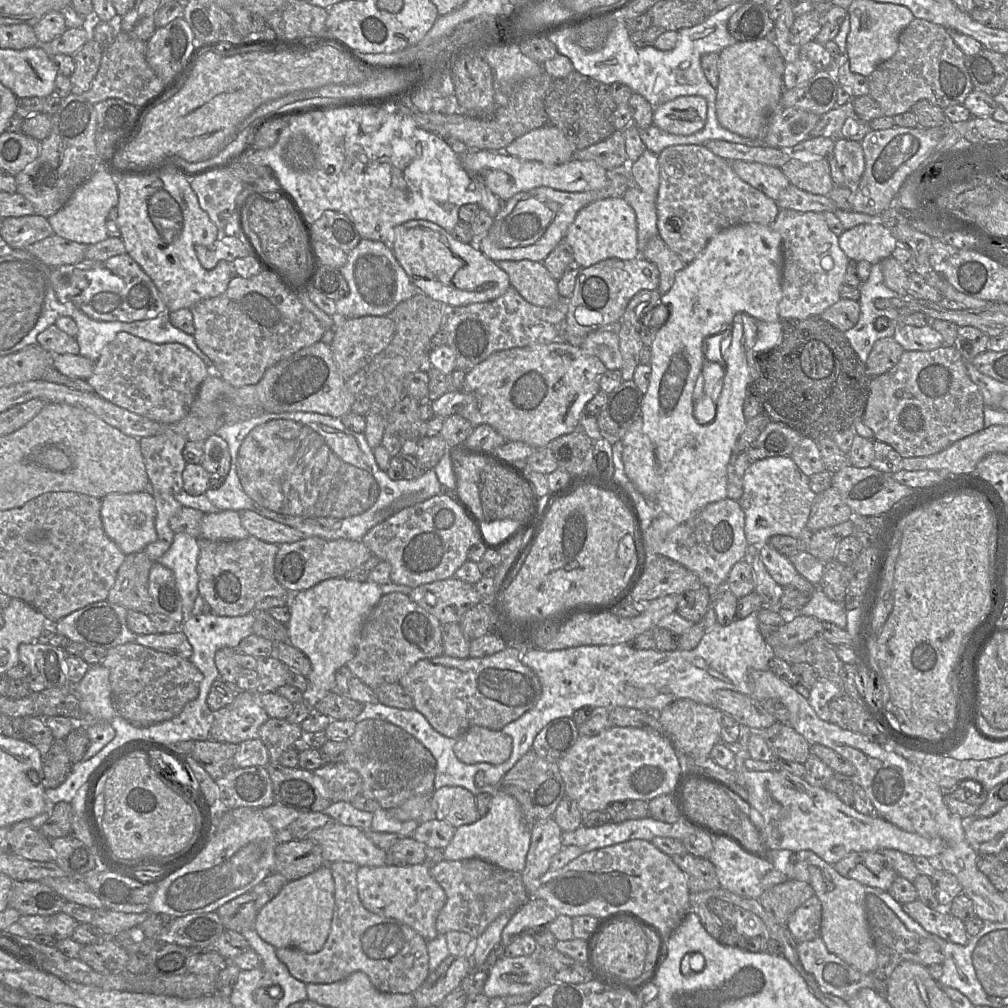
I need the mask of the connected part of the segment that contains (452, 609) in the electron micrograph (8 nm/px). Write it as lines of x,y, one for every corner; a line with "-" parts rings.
456,577
419,585
408,596
442,625
459,624
463,615
482,601
474,585

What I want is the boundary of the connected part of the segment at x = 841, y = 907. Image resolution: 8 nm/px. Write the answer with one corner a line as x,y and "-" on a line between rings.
811,850
797,852
810,873
810,885
822,905
820,937
829,952
865,974
873,974
877,967
876,949
870,935
866,918
865,886
857,880
846,878
835,867

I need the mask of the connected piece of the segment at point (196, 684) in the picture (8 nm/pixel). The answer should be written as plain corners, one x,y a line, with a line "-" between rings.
128,642
107,649
107,655
100,664
110,671
112,702
116,714
133,725
141,727
170,720
177,716
187,703
198,696
203,679
203,674
190,659
156,651
135,642

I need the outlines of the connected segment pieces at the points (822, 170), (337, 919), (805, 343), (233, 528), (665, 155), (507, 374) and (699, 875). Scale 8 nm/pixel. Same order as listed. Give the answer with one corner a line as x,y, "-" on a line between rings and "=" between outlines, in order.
791,158
780,169
791,185
805,192
828,196
834,188
827,158
=
334,862
329,867
335,883
335,906
331,929
323,948
317,953
278,948
278,959
294,978
305,984
329,984
361,971
381,992
413,993
429,975
427,941
406,924
370,912
363,906
357,889
360,866
352,862
=
810,316
806,319
786,319
781,320
782,334
779,343
776,347
767,349
756,356
756,362
759,364
760,376
749,383
749,395
754,396
762,407
762,413
768,416
770,423
778,423
786,425
792,430
799,433
803,438
809,438
814,441
822,438
833,438
836,434
849,429
854,429
857,421
862,421
868,404
870,395
870,386
872,376
867,373
865,363
858,357
850,342
845,337
844,332
841,332
829,322
823,320
821,316
=
223,510
204,514
201,522
201,538
218,540
241,540
249,533
242,526
239,512
=
673,145
663,149
658,154
659,163
659,175
660,175
660,186
658,190
658,195
656,198
656,210
657,210
657,229
658,236
665,242
665,244
677,254
685,263
690,263
696,259
702,251
705,249
706,245
716,234
722,230
740,224
760,224
765,226
771,226
775,221
779,211
781,210
776,201
767,197
761,191
753,188
746,182
744,182
732,169
730,162
723,158
714,155
709,149
703,145
=
565,341
496,351
466,372
461,388
464,405
458,414
474,426
490,425
507,442
519,441
541,449
555,438
579,428
581,413
600,391
599,380
606,371
606,367
596,356
589,355
580,347
=
690,853
671,856
675,864
685,873
690,893
697,893
720,886
716,870
707,858

